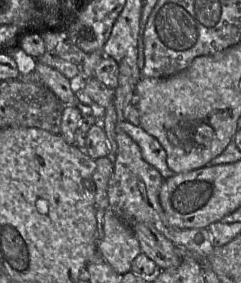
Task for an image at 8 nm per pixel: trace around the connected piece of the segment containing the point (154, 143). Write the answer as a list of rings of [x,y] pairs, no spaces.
[[[126,120],[120,123],[120,127],[137,143],[143,159],[155,167],[164,179],[175,174],[167,165],[166,151],[155,137],[148,134],[140,125],[135,126]]]

